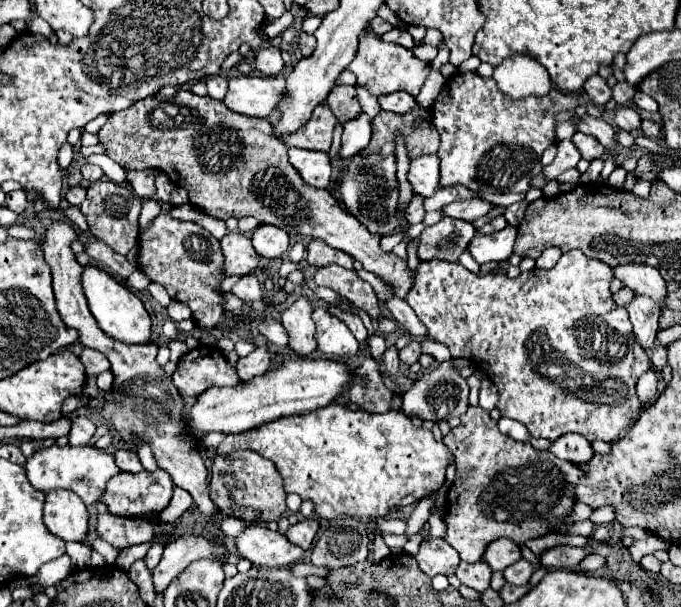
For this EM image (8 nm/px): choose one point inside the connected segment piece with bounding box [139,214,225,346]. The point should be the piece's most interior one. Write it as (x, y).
(186, 260)

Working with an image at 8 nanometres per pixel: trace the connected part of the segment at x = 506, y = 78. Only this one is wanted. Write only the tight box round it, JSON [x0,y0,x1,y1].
[493,55,551,98]

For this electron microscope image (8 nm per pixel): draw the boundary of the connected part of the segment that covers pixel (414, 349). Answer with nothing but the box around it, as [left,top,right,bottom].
[399,340,421,366]

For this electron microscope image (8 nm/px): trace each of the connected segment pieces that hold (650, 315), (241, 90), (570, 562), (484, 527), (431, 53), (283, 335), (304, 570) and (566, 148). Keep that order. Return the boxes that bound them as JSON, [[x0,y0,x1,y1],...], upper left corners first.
[[627,296,661,348],[223,76,285,118],[539,546,593,570],[443,406,583,562],[412,44,438,63],[259,318,289,346],[289,562,329,578],[543,140,581,180]]

